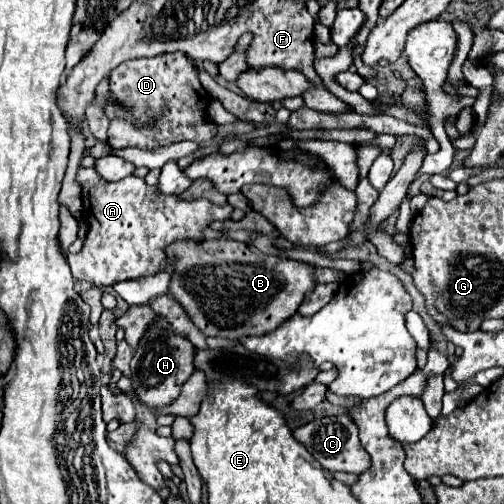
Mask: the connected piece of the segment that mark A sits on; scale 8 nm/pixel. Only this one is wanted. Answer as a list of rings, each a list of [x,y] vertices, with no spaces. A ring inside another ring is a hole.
[[[80,168],[78,182],[82,184],[82,220],[88,224],[88,238],[78,254],[68,256],[68,264],[76,280],[88,280],[94,286],[112,286],[122,280],[158,274],[166,258],[166,244],[188,236],[202,236],[208,222],[226,220],[232,214],[230,204],[216,206],[206,198],[172,202],[172,196],[162,198],[156,186],[148,186],[136,176],[106,182],[98,178],[96,170]]]

